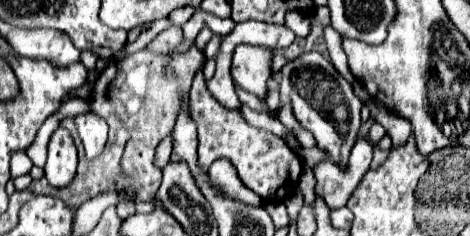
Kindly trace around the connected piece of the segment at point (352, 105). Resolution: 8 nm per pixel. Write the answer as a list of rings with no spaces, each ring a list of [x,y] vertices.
[[[302,52],[298,58],[288,60],[280,70],[280,94],[290,98],[300,126],[314,134],[318,146],[328,150],[336,164],[344,166],[352,144],[358,138],[362,102],[354,94],[352,86],[334,68],[334,64],[320,52]]]

